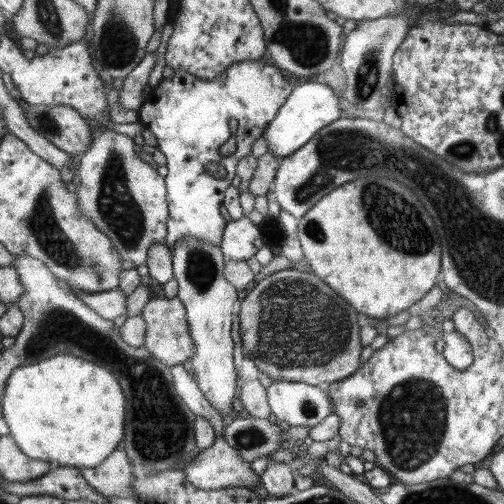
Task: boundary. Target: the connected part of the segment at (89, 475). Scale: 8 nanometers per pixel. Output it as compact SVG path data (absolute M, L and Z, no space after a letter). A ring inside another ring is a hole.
M116 449L100 466L81 468L80 472L84 480L104 497L130 498L135 496L132 482L136 466L128 460L122 450Z

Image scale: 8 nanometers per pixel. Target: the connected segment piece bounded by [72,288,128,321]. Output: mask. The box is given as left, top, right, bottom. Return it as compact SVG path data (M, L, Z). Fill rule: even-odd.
M72 288L72 292L92 308L96 314L106 320L113 321L120 315L128 316L128 312L126 312L126 296L120 292L120 288L101 293L82 292L82 290Z

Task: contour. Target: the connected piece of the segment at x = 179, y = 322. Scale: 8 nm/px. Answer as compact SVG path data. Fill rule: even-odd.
M160 293L154 294L153 298L144 305L140 315L146 322L144 347L153 358L164 363L168 368L191 360L191 356L194 355L194 344L192 344L192 338L188 332L184 304L178 298L167 299Z

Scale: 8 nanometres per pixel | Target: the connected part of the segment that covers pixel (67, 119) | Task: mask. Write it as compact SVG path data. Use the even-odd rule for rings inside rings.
M23 103L26 122L34 132L44 135L54 146L71 156L84 154L95 136L86 118L66 105L34 105Z

